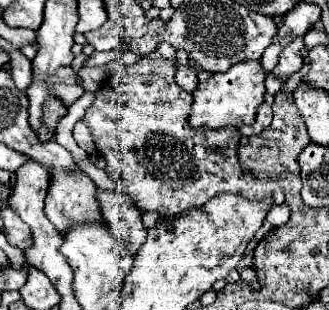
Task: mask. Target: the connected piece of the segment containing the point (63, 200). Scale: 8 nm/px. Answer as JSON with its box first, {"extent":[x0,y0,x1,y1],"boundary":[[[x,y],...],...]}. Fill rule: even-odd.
{"extent":[46,167,102,235],"boundary":[[[78,167],[68,171],[52,171],[52,189],[48,189],[46,197],[46,215],[62,235],[76,223],[102,223],[94,191],[96,185]]]}

